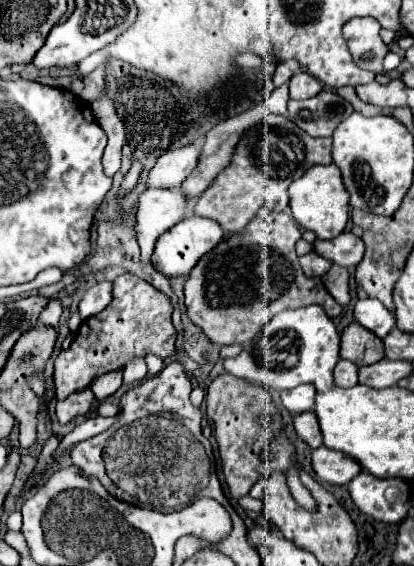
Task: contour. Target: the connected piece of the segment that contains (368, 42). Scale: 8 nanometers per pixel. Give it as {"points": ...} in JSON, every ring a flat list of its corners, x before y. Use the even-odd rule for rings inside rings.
{"points":[[352,18,344,24,344,38,356,66,382,74,382,60,388,54,388,46,380,38,380,24,376,18]]}

